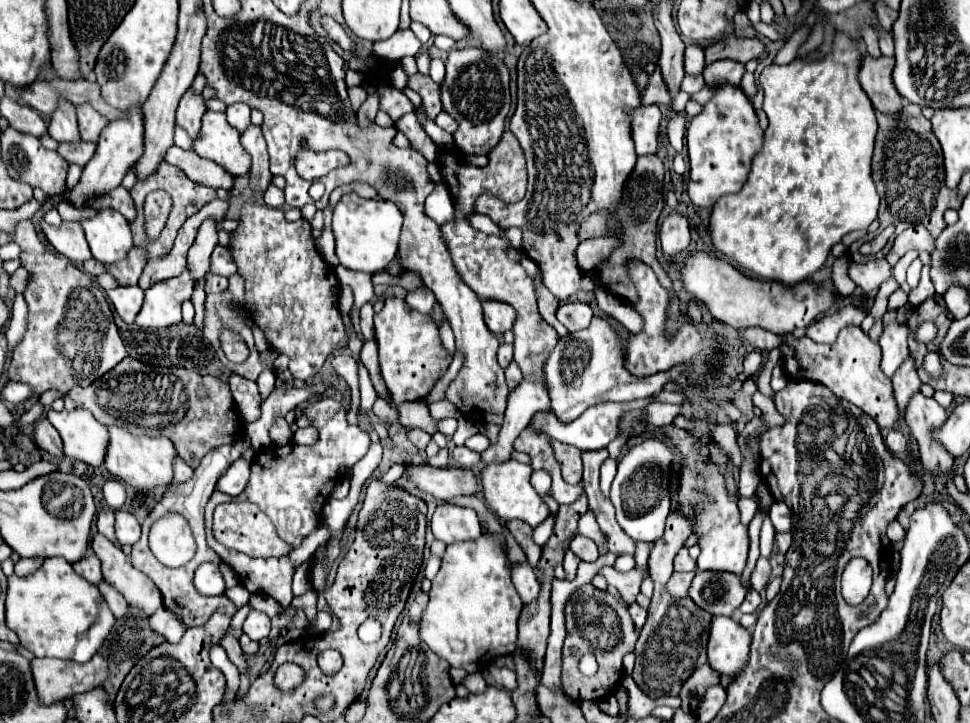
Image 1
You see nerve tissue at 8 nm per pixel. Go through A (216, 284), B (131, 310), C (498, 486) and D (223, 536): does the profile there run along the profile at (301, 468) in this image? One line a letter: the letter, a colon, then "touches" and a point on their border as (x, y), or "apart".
A: apart
B: apart
C: apart
D: touches (269, 520)

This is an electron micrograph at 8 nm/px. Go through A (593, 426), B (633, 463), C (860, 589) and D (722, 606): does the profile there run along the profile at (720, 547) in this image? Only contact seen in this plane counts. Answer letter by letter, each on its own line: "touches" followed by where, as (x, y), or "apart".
A: touches (623, 413)
B: touches (643, 439)
C: apart
D: touches (719, 570)

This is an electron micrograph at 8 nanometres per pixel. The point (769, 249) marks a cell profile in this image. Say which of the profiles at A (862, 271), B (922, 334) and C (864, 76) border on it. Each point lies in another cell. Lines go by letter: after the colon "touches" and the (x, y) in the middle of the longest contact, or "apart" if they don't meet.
A: apart
B: apart
C: touches (861, 85)

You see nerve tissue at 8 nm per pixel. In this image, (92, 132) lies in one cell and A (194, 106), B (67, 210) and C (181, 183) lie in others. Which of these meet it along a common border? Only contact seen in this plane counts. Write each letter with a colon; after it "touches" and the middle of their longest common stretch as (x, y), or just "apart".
A: apart
B: apart
C: apart

